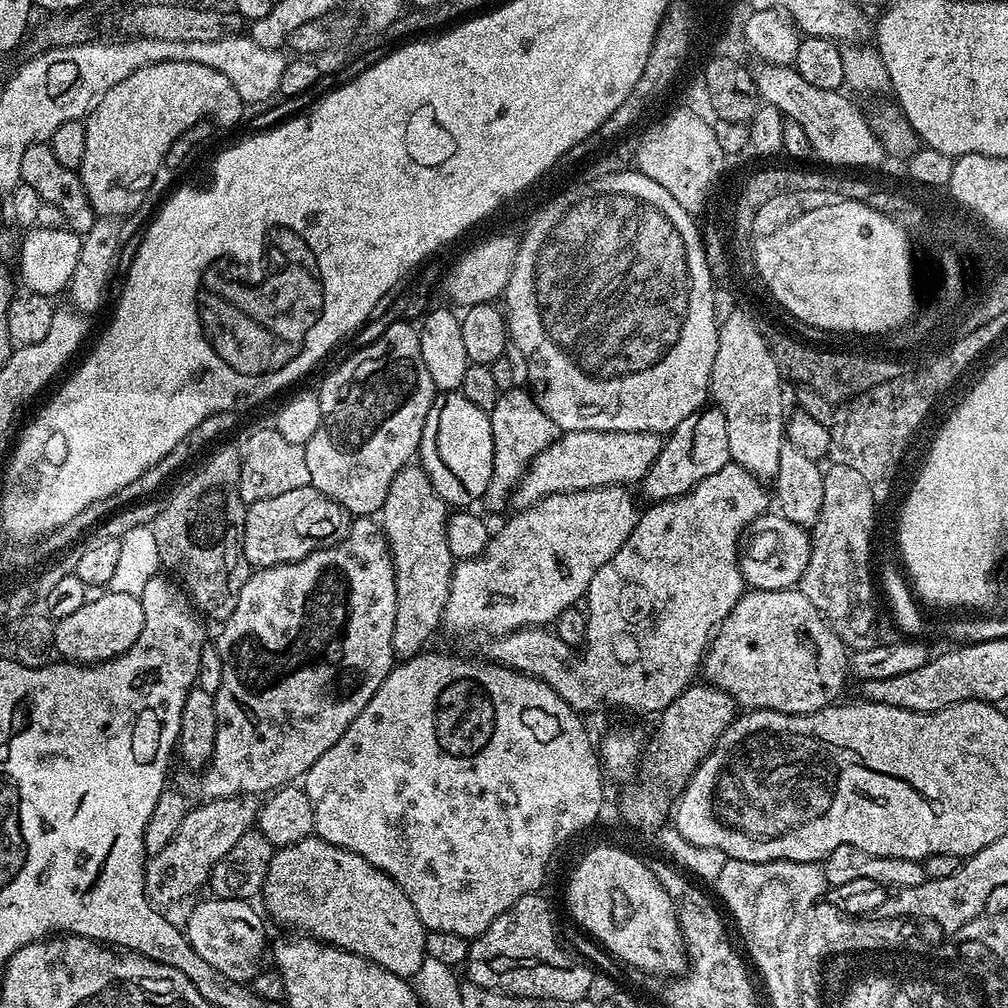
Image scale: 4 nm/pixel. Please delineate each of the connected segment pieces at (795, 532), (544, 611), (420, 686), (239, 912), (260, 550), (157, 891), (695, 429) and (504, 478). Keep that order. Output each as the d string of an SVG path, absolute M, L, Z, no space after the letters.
M765 514L759 516L749 528L741 551L740 569L745 583L755 591L795 588L799 585L802 574L806 570L806 564L810 562L811 553L812 537L807 527L796 525L779 514Z
M624 486L591 488L590 490L582 490L581 492L559 492L558 494L543 496L538 503L531 504L529 508L519 509L515 514L512 514L516 516L510 517L501 526L500 533L497 534L496 532L491 537L488 545L485 546L484 552L480 556L459 561L453 567L452 581L450 582L450 598L446 598L446 610L442 617L443 631L489 632L489 637L492 638L506 636L508 633L516 632L520 629L551 625L564 610L573 607L577 602L583 601L590 582L594 578L594 574L598 574L598 570L602 566L606 566L606 562L610 562L610 558L614 558L614 554L618 554L618 550L626 542L628 535L634 530L638 519L638 507L636 508L635 498L628 492L631 491Z
M425 651L423 654L414 657L413 660L405 660L393 667L388 677L378 686L378 690L370 698L370 702L366 702L362 714L358 714L358 718L354 718L354 722L350 722L346 734L342 734L342 738L338 738L338 742L334 742L334 746L330 746L330 750L326 750L326 754L322 754L322 758L318 758L318 762L314 762L314 766L310 766L310 770L302 777L302 787L314 806L315 835L334 846L345 848L362 858L366 858L366 862L370 862L375 868L385 872L403 890L406 898L410 898L418 918L424 923L427 931L446 930L446 934L458 934L459 936L475 938L484 933L486 926L490 926L490 922L494 922L494 918L498 918L498 914L510 910L510 906L514 902L518 902L518 898L539 893L541 891L540 887L544 884L544 875L548 872L548 863L551 862L552 855L556 852L556 847L559 844L566 843L575 832L580 832L583 828L590 827L592 823L595 825L599 821L599 807L606 801L604 780L600 777L602 760L598 755L597 745L587 737L587 732L584 729L585 721L582 719L581 713L575 712L550 685L544 684L543 681L537 680L533 676L528 676L526 673L506 668L502 664L485 662L483 659L481 659L482 661L463 660L460 656L443 656L440 652L432 651Z
M209 899L202 901L188 916L186 935L190 946L198 958L210 962L218 974L241 982L252 981L262 971L265 917L259 911L256 913L246 900Z
M311 486L289 490L286 494L278 494L274 498L262 498L247 505L244 514L244 556L249 565L256 570L269 568L275 564L292 564L333 541L343 540L348 535L349 527L350 513L341 504L334 502L334 498L322 494Z
M231 796L225 800L208 800L201 808L193 807L186 818L182 818L182 826L178 826L174 838L170 838L166 847L158 850L158 854L151 856L144 865L144 892L153 905L176 904L179 900L194 895L200 887L204 888L209 883L215 864L226 857L242 834L254 828L260 814L260 805L261 801L255 796Z
M705 406L696 415L682 418L682 422L678 422L678 426L667 433L660 445L658 458L654 458L654 466L650 466L644 476L642 489L649 496L649 501L673 500L687 494L695 484L702 482L702 478L718 474L718 470L722 470L722 466L726 466L731 459L726 418L720 408Z
M523 387L511 388L508 392L501 392L492 417L492 433L494 434L494 466L490 486L486 486L482 504L492 512L500 512L509 507L512 493L516 491L516 485L524 477L524 471L532 464L532 459L546 446L560 439L562 433L554 418L550 418L536 405L536 397L531 391Z

